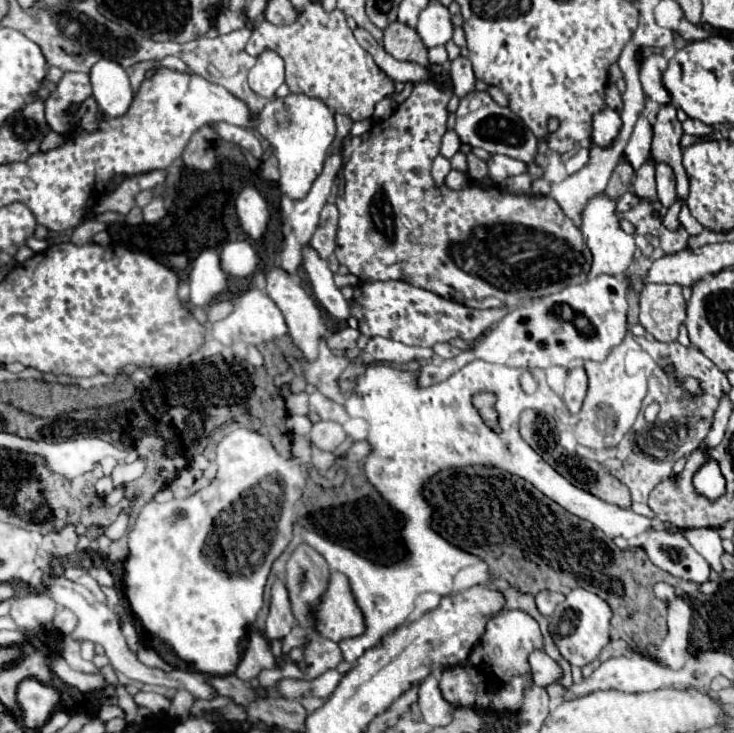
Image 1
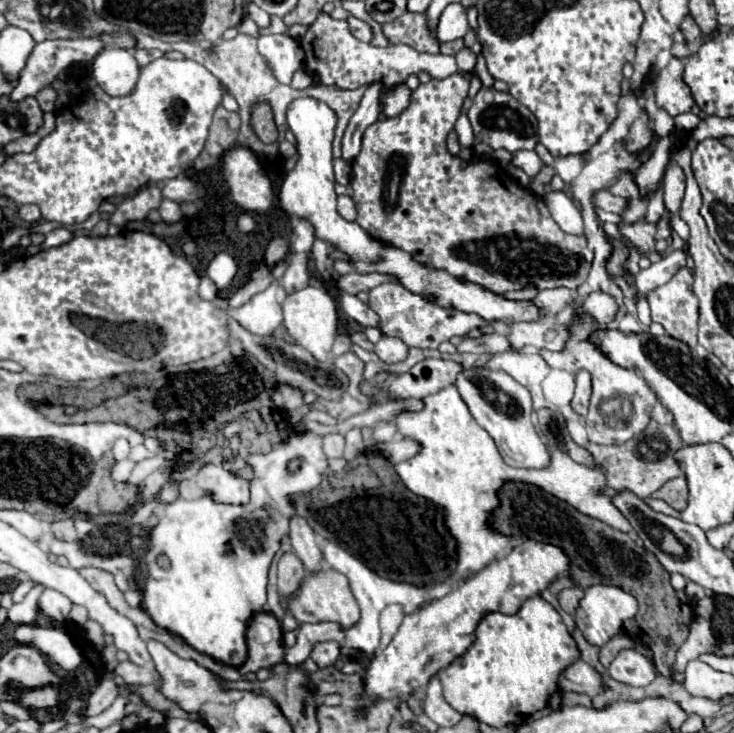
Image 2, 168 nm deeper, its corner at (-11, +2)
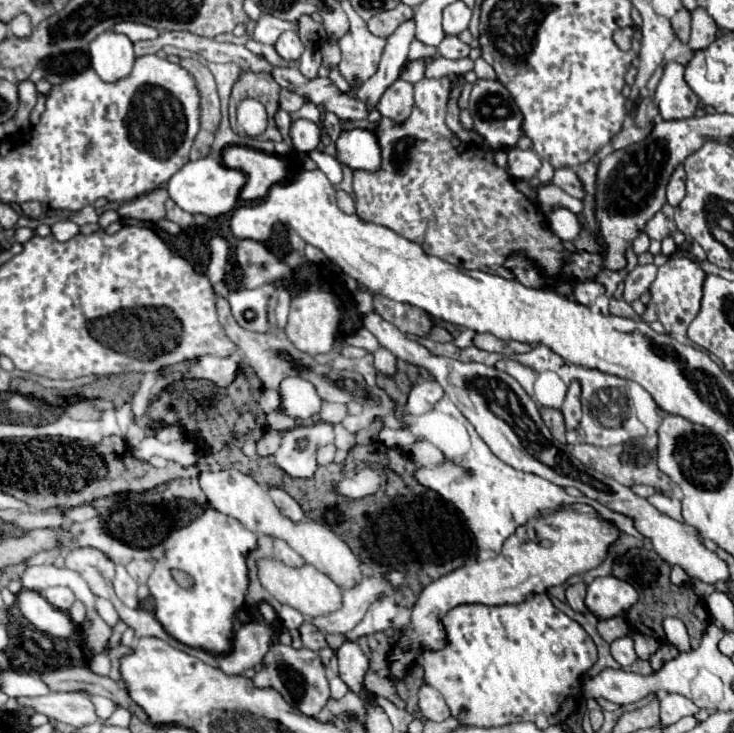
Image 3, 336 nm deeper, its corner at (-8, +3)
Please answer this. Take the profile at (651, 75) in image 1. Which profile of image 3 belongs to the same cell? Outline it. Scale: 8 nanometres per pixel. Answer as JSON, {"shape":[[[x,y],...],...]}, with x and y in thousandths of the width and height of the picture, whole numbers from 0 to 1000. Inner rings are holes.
{"shape":[[[914,83],[906,89],[906,100],[890,132],[903,162],[936,162],[950,149],[952,135],[933,113],[931,97],[933,91],[928,86]]]}

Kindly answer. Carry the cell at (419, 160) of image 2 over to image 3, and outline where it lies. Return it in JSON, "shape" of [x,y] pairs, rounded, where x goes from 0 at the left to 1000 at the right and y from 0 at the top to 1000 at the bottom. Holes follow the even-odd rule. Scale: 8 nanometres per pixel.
{"shape":[[[598,105],[598,108],[574,108],[571,113],[565,113],[565,143],[563,143],[563,151],[560,157],[549,165],[549,168],[538,168],[535,162],[527,162],[522,160],[519,168],[511,173],[511,176],[503,176],[511,187],[514,187],[514,195],[519,198],[519,228],[508,236],[503,233],[481,233],[481,258],[484,258],[484,282],[486,282],[486,293],[495,299],[495,302],[503,302],[503,304],[514,304],[514,307],[522,307],[522,310],[530,310],[535,312],[541,321],[568,332],[576,337],[579,345],[584,348],[593,348],[604,356],[612,356],[614,362],[628,362],[631,367],[655,367],[661,372],[672,372],[672,375],[680,375],[680,378],[693,378],[693,381],[702,381],[702,372],[688,364],[688,356],[696,351],[696,348],[704,348],[704,345],[713,345],[718,353],[723,353],[734,372],[743,375],[743,378],[759,378],[762,372],[767,372],[767,364],[770,359],[775,356],[775,345],[772,340],[767,337],[767,329],[748,312],[745,302],[743,302],[743,293],[734,288],[732,277],[721,274],[710,261],[702,258],[699,252],[699,244],[691,239],[691,233],[685,233],[683,228],[674,225],[674,214],[672,214],[672,206],[663,203],[663,201],[653,201],[653,203],[636,203],[636,206],[623,206],[617,198],[614,198],[614,179],[609,176],[606,171],[606,151],[609,151],[609,141],[612,141],[612,130],[614,130],[614,108],[612,105]]]}

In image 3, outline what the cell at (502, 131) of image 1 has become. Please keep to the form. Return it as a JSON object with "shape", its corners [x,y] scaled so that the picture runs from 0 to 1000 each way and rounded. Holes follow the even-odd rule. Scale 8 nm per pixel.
{"shape":[[[650,108],[642,124],[642,135],[639,135],[639,154],[644,160],[644,176],[658,187],[661,198],[669,206],[693,206],[704,198],[707,187],[713,184],[713,160],[710,151],[704,146],[704,141],[699,138],[696,127],[680,113],[680,111],[661,111],[661,108]]]}

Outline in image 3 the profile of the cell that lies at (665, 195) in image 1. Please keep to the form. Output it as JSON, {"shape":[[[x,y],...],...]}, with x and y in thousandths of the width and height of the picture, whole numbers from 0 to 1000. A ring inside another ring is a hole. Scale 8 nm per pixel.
{"shape":[[[925,225],[925,228],[917,233],[917,239],[914,239],[914,244],[911,244],[911,252],[909,252],[909,277],[911,277],[914,282],[922,282],[922,280],[928,277],[928,271],[933,269],[933,263],[936,263],[936,258],[933,258],[933,233],[931,233],[931,228]]]}

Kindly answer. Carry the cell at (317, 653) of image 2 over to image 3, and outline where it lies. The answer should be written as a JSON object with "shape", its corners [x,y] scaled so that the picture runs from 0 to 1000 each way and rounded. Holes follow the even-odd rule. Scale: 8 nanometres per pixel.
{"shape":[[[416,847],[410,855],[407,855],[407,864],[410,864],[410,874],[418,885],[426,885],[426,888],[437,888],[440,883],[446,883],[446,874],[443,874],[443,866],[435,864],[421,847]]]}

